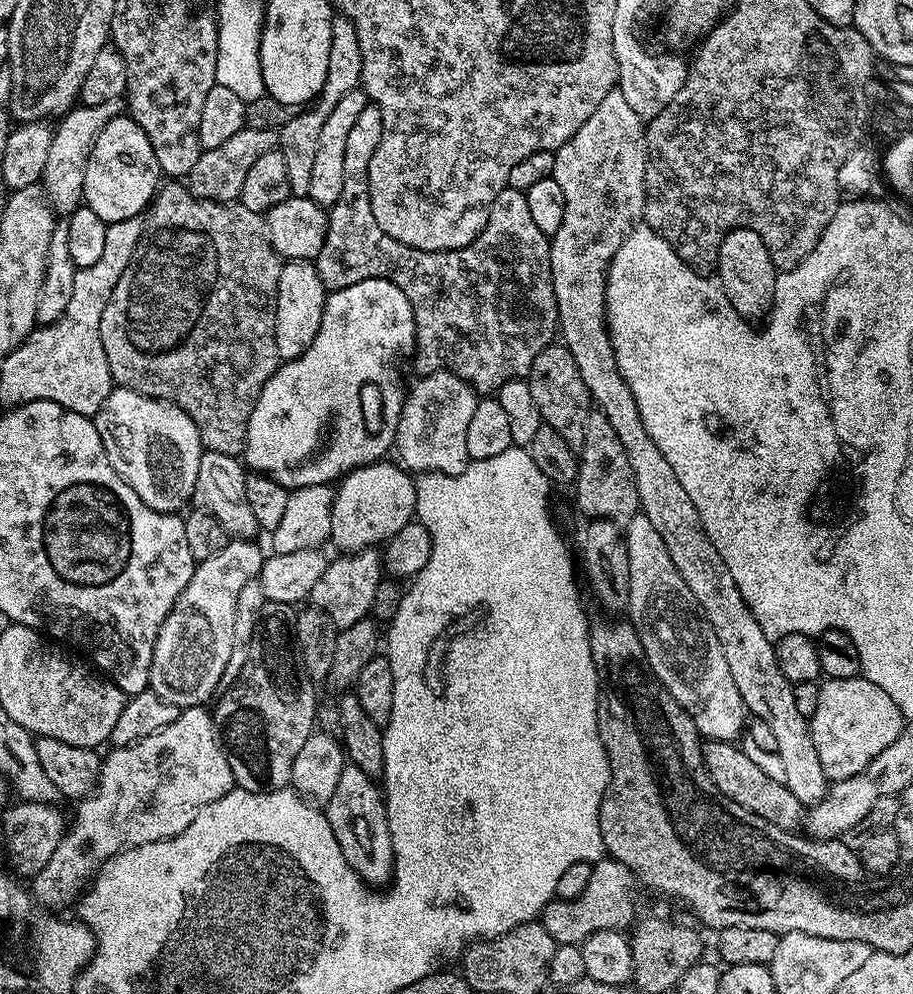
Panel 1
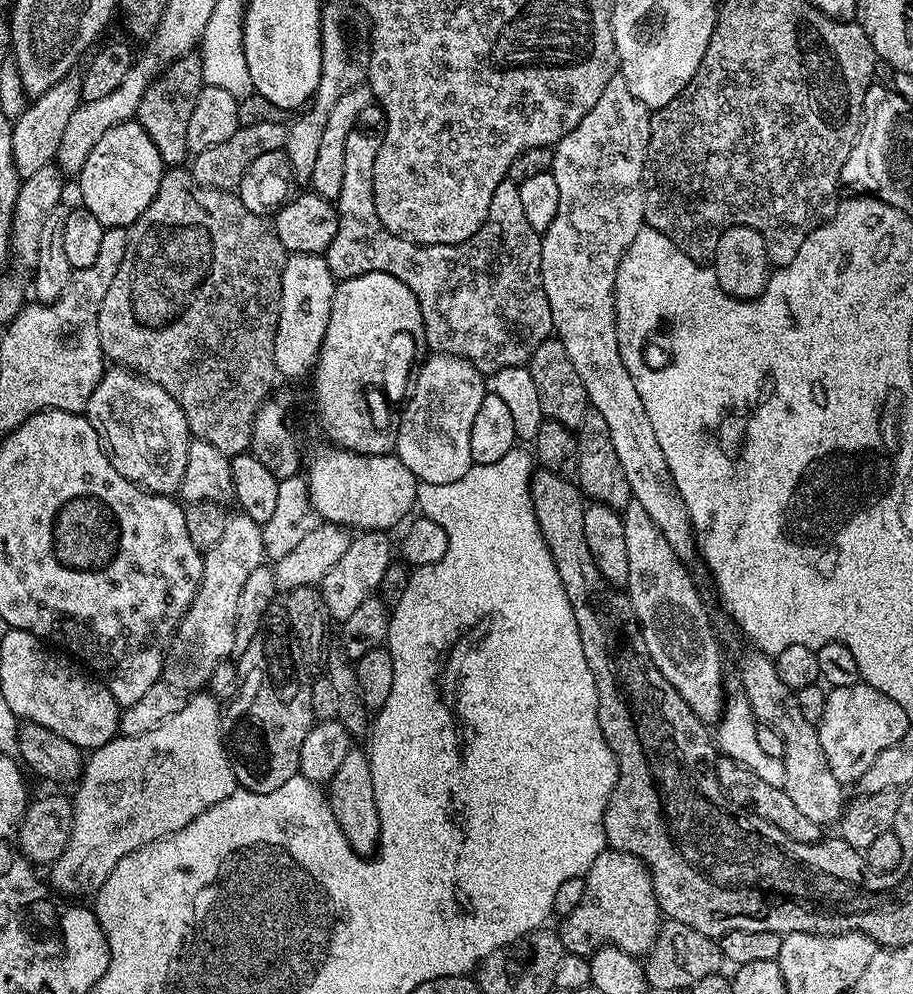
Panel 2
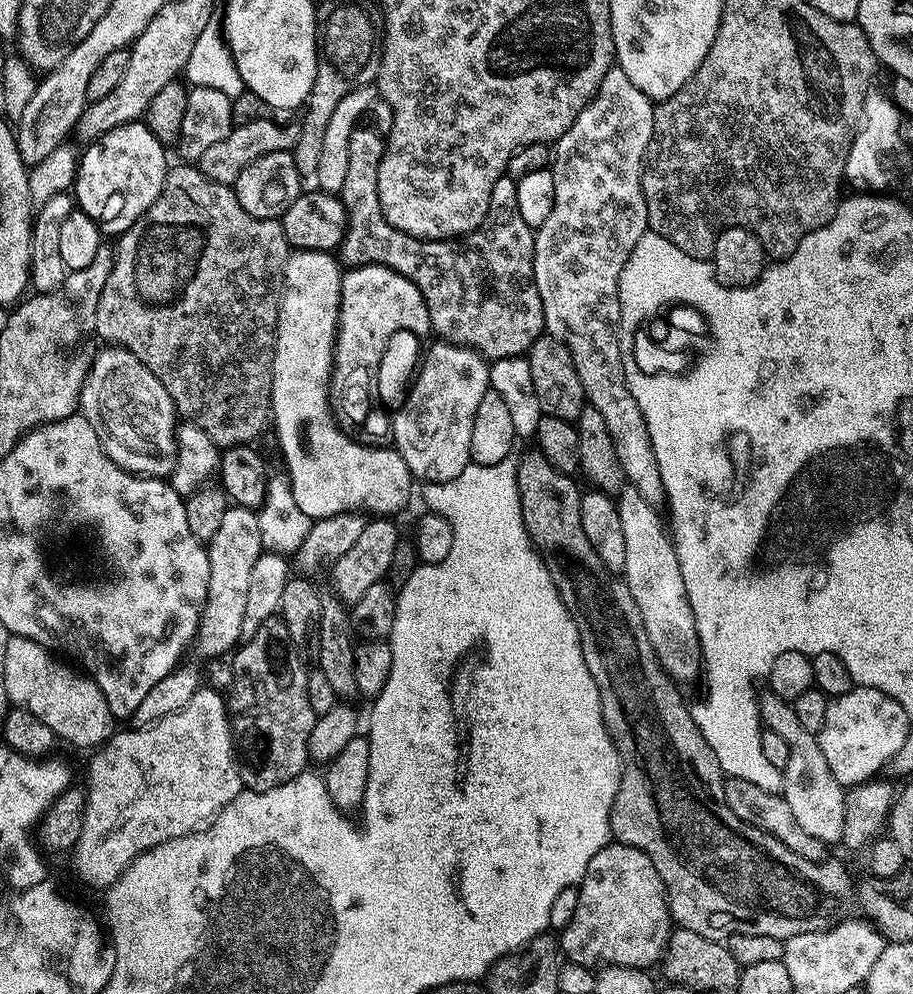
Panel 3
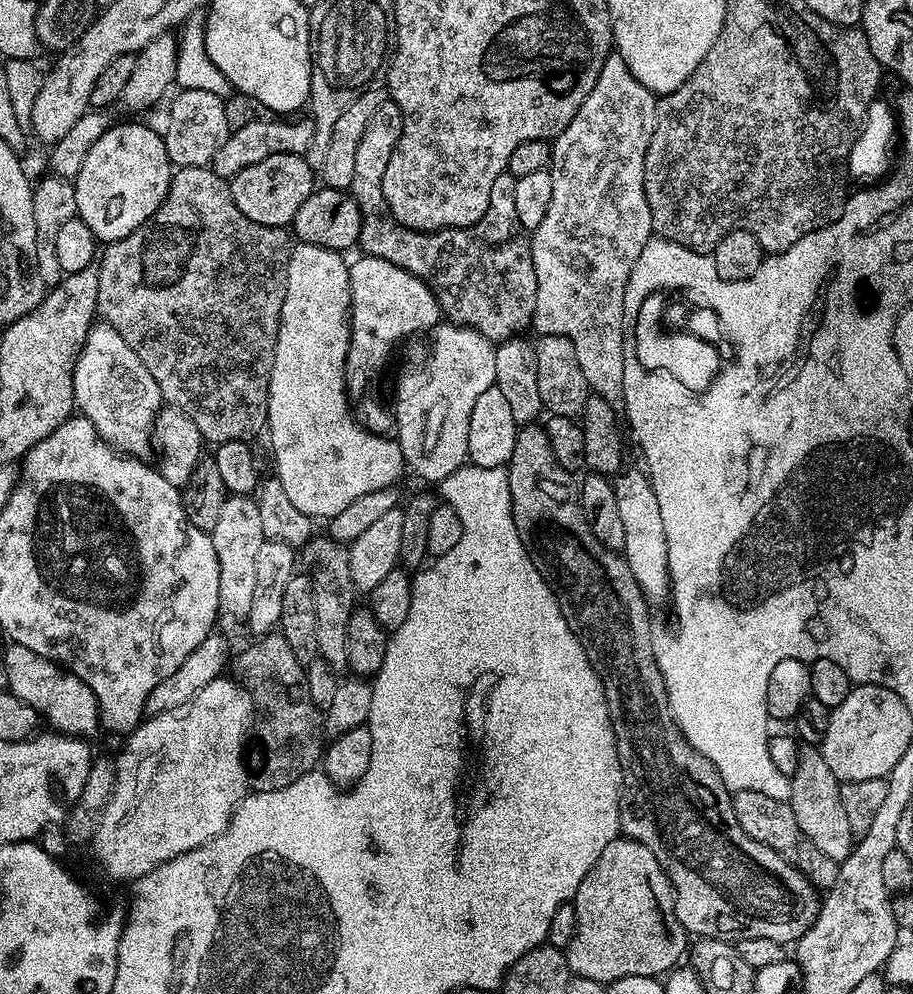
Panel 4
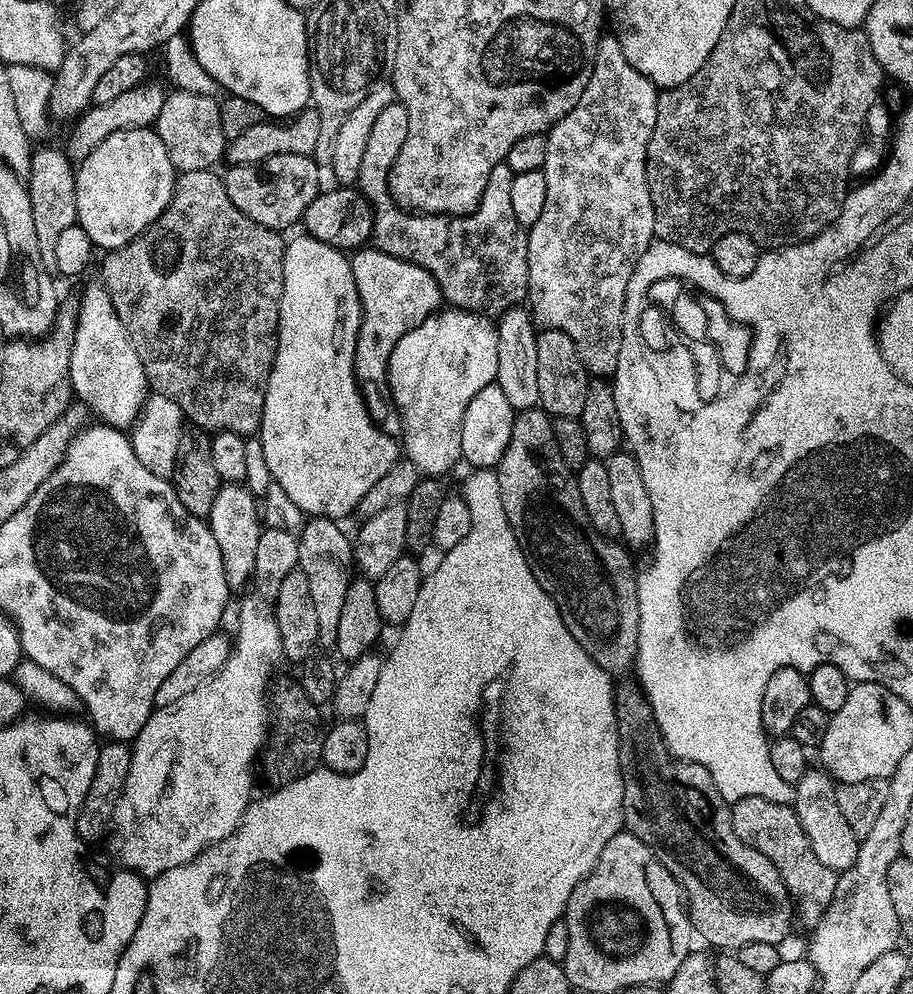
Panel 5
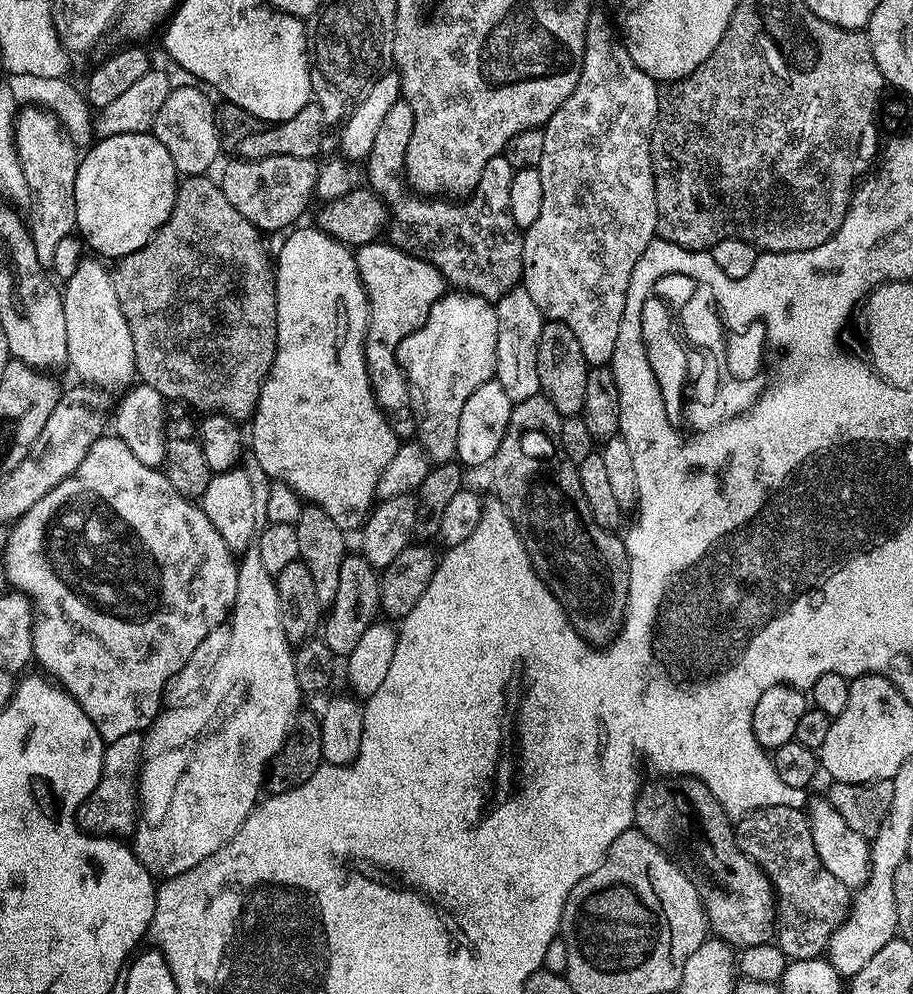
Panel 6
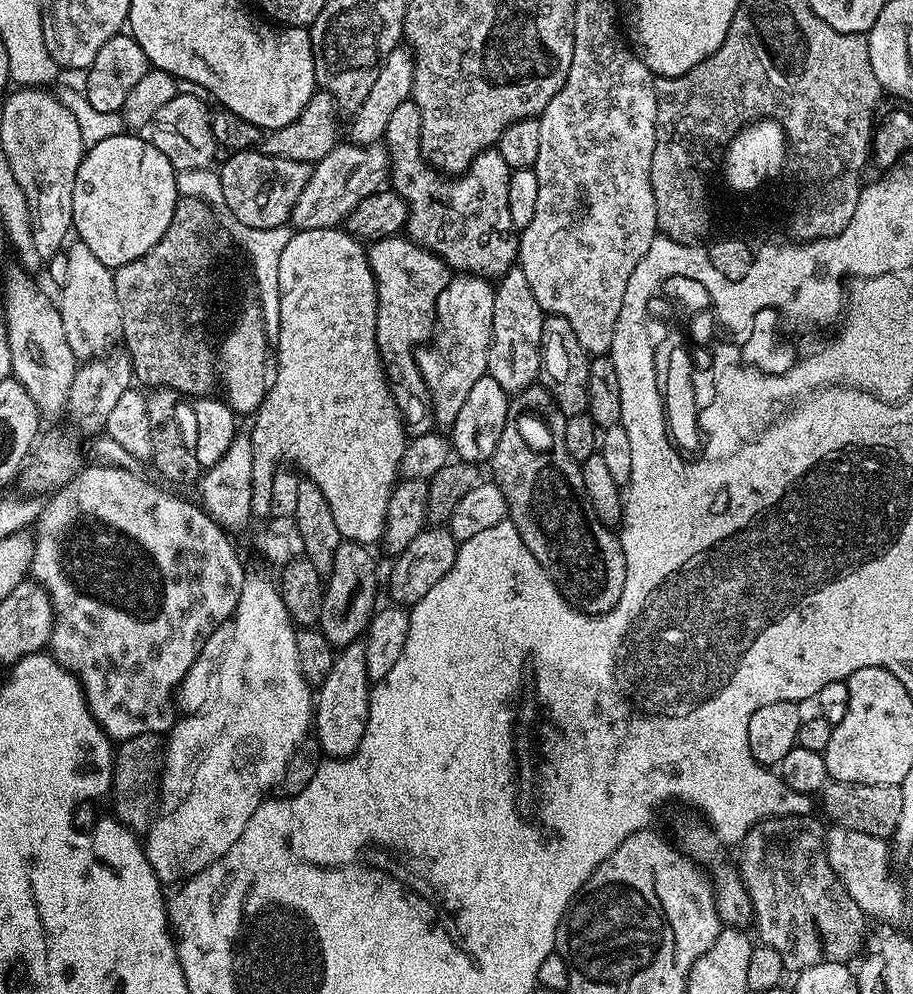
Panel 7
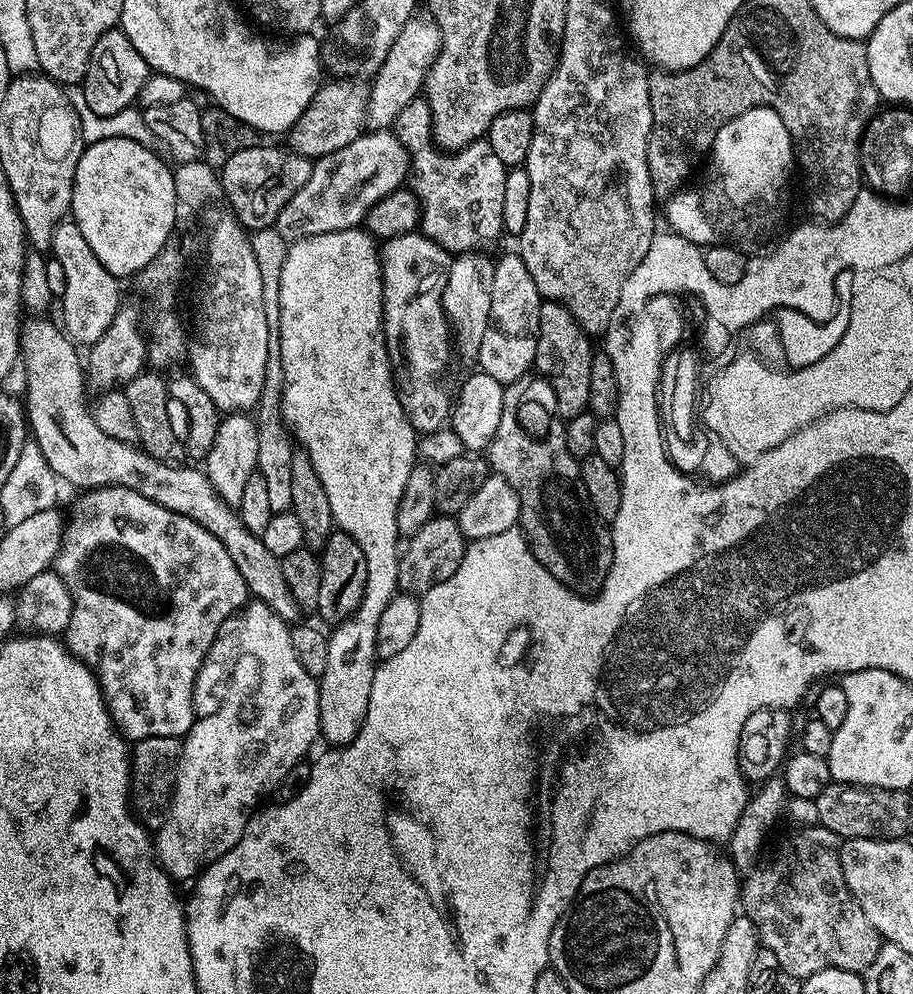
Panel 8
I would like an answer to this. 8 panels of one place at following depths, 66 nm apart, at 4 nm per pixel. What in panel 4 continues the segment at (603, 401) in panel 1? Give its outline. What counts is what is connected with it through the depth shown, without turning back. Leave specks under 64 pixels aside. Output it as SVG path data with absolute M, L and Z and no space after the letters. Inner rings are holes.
M610 54L602 66L602 74L598 74L598 82L594 82L594 90L582 102L578 114L555 137L552 144L552 163L550 171L554 182L554 191L550 198L550 207L546 210L546 218L534 229L530 236L532 246L532 261L534 262L534 274L536 275L536 301L534 302L534 314L530 325L531 331L536 331L540 336L565 336L570 338L574 346L574 354L578 354L578 366L582 366L582 374L586 374L586 382L589 389L595 395L606 398L614 406L622 400L624 387L622 386L622 374L624 373L624 295L628 279L632 273L634 262L638 262L638 254L642 254L642 246L646 246L648 240L653 239L652 219L650 218L650 206L646 202L646 190L644 189L644 163L646 162L646 150L650 146L650 138L654 134L656 125L656 102L657 97L634 74L630 74L630 66L618 54ZM808 746L800 753L798 770L790 777L792 782L792 799L790 801L794 810L794 818L798 818L798 826L804 832L804 837L826 858L837 862L845 860L854 847L854 837L850 830L850 821L846 819L846 809L842 807L840 797L841 781L837 780L834 770L826 766L823 751Z

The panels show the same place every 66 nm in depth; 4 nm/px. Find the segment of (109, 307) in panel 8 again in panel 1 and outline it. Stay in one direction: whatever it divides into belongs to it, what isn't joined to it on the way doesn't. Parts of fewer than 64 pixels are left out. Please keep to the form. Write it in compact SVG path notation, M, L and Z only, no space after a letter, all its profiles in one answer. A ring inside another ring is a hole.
M116 386L103 406L96 411L94 423L98 438L102 438L106 458L110 458L110 466L114 466L114 470L128 483L130 490L134 490L134 494L138 494L138 498L142 498L142 502L146 502L150 510L176 514L181 511L179 508L189 507L194 494L194 482L198 482L198 462L202 445L194 422L178 405Z

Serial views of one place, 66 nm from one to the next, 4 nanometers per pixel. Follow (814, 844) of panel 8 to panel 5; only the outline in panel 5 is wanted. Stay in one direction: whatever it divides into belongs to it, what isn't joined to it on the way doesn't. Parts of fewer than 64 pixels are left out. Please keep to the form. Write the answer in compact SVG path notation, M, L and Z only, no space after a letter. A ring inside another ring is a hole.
M742 798L735 801L731 809L734 834L738 834L746 846L758 850L758 854L766 854L766 858L774 862L792 896L795 919L799 923L801 920L805 929L815 928L834 898L838 873L814 855L814 846L810 846L810 838L806 838L806 830L802 830L802 822L798 822L795 807L770 802L766 798Z

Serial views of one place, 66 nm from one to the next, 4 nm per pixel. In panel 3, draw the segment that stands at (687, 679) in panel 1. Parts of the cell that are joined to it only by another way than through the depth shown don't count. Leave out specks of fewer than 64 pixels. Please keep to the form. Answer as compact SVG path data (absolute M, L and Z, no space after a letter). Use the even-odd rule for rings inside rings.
M631 486L621 487L615 497L618 518L622 520L622 538L626 538L626 558L622 569L622 579L638 608L644 623L650 646L656 652L660 667L673 681L681 682L687 676L701 671L698 659L696 623L690 610L686 586L682 582L682 572L678 566L676 545L666 531L666 524L660 521L657 505L646 502L642 494Z

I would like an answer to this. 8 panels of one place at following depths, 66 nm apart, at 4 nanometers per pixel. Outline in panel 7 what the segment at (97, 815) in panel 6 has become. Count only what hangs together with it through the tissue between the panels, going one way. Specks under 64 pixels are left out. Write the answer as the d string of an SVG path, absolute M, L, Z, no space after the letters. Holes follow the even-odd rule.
M155 732L138 734L138 738L119 741L112 766L112 791L110 801L115 819L137 834L151 828L160 803L160 774L164 771L165 745Z

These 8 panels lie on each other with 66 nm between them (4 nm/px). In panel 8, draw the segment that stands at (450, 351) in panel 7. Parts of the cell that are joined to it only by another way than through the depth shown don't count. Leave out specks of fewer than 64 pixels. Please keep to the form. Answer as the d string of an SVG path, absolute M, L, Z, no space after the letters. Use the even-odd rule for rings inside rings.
M483 251L461 252L453 259L452 268L446 278L446 290L442 294L442 306L448 315L448 323L454 337L454 348L470 362L476 360L476 351L482 346L482 334L490 318L490 286L494 286L493 257Z

